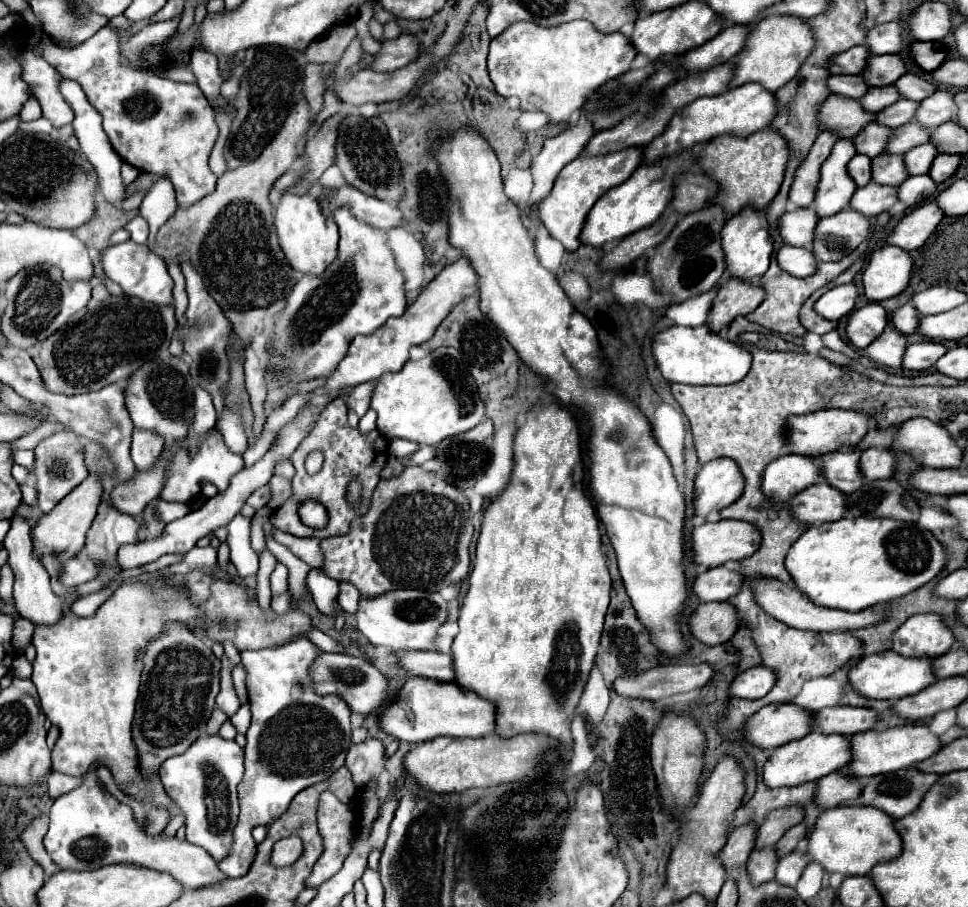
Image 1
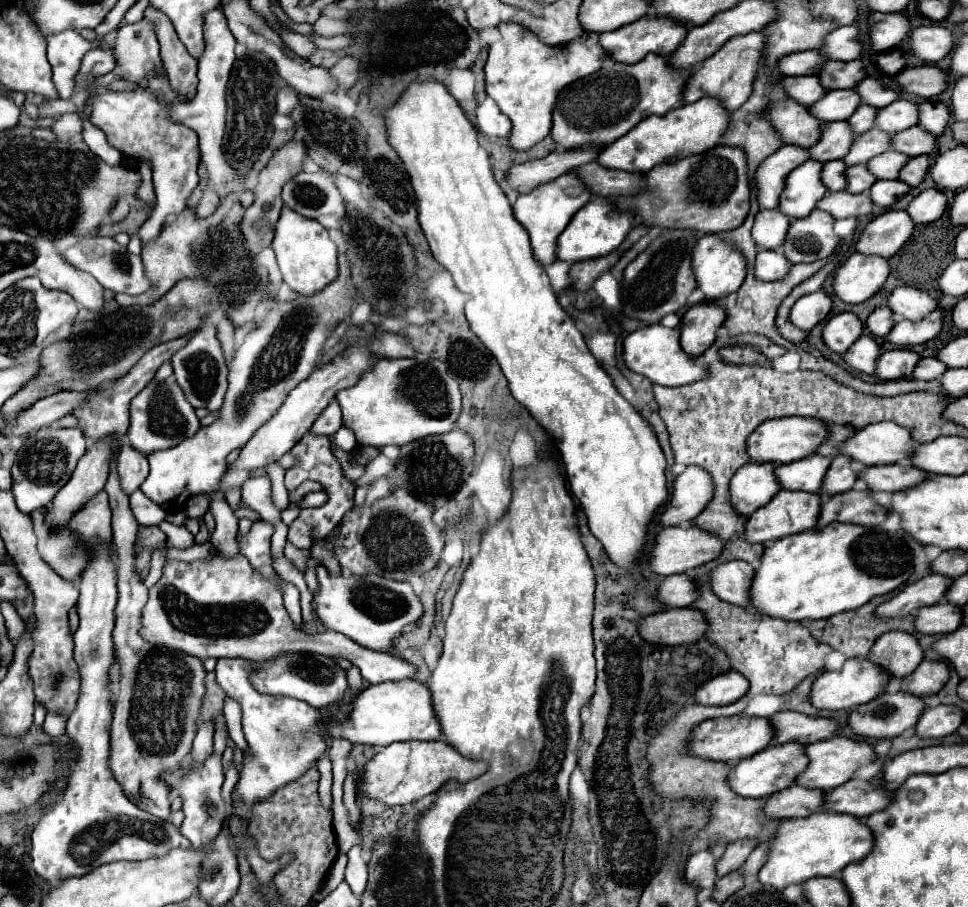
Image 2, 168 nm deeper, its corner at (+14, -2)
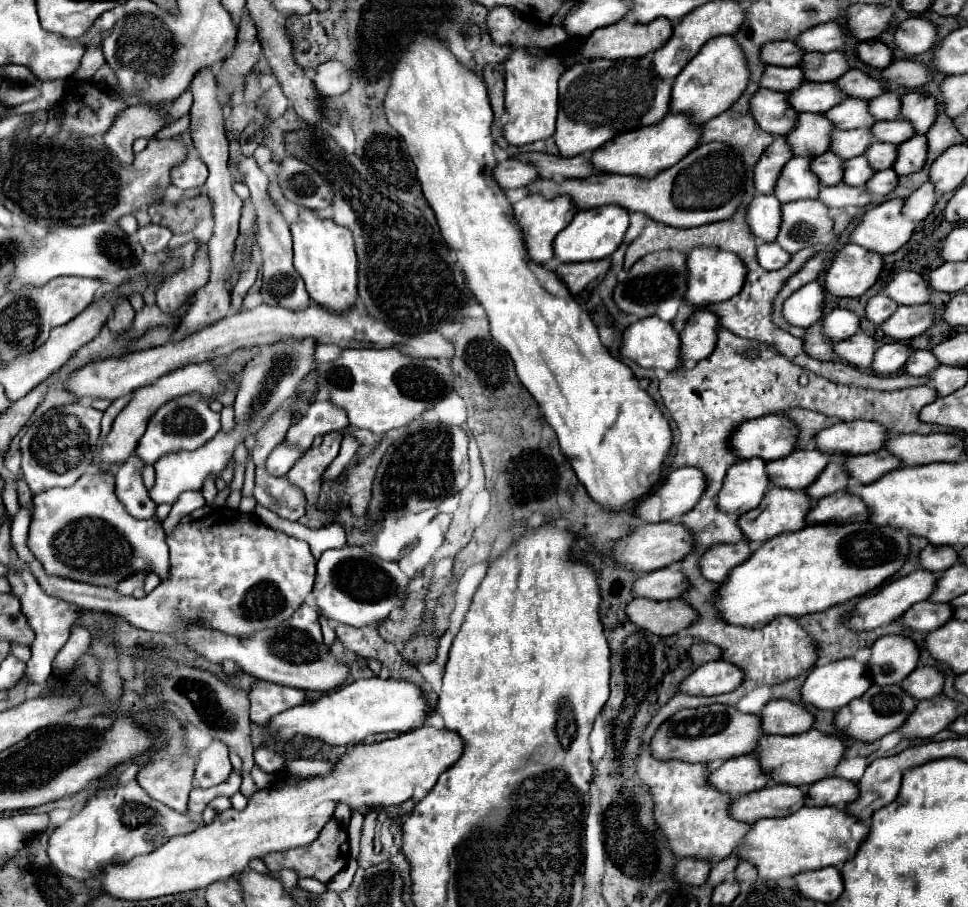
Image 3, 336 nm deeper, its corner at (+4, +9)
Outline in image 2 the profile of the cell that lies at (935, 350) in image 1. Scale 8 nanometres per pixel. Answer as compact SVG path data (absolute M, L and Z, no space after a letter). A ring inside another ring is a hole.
M890 349L890 351L884 351L880 355L878 367L876 367L876 375L880 379L886 379L886 381L904 379L904 377L912 375L912 371L918 365L918 361L920 361L920 355L914 353L914 351Z

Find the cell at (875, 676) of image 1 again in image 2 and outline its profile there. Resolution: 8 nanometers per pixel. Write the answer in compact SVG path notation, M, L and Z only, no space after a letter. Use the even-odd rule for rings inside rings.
M846 659L840 671L826 671L814 681L810 701L814 707L828 709L828 711L852 709L856 705L864 705L864 703L872 701L872 697L878 697L880 693L886 693L890 683L892 683L892 675L884 673L884 669L880 669L874 661L870 661L870 659L864 659L864 661Z

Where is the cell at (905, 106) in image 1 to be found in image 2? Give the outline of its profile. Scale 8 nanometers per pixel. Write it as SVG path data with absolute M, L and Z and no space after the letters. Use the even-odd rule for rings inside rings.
M860 105L860 107L854 111L854 115L848 119L852 131L854 131L856 135L870 131L870 129L874 127L876 113L878 113L876 107L872 107L872 105Z

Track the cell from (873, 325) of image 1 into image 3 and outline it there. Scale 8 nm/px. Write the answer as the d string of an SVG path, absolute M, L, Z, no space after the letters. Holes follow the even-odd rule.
M836 308L822 318L822 334L828 336L832 342L846 340L846 338L854 336L858 330L860 330L858 316L850 310Z

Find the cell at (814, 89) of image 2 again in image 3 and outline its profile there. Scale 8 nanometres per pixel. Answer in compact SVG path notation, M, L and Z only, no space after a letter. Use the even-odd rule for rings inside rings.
M766 66L760 86L768 90L778 90L778 92L790 92L790 90L796 90L802 82L804 82L804 74L802 70L798 70L798 66L792 66L792 68Z

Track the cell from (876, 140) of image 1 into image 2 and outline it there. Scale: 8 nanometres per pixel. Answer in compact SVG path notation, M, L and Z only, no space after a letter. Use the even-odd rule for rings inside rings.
M836 121L836 123L824 123L822 125L822 137L816 143L816 147L808 149L810 157L826 163L834 159L844 159L848 149L852 147L852 141L856 135L852 133L850 125L846 121Z

